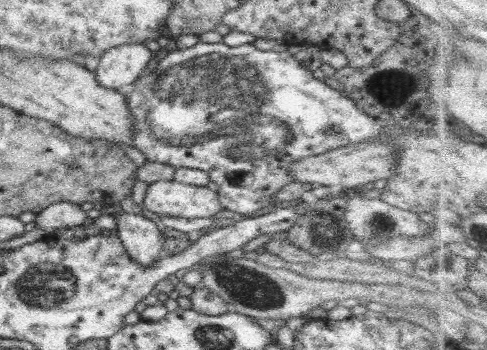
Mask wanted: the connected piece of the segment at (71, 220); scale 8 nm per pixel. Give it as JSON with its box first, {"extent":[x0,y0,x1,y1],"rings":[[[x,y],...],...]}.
{"extent":[36,201,88,236],"rings":[[[66,201],[54,203],[36,215],[36,228],[45,230],[49,236],[56,230],[79,227],[88,221],[81,205]]]}

